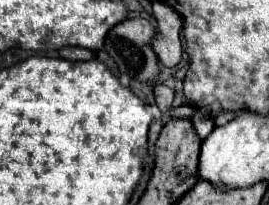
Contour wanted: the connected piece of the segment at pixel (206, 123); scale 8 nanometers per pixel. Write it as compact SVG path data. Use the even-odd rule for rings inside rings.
M192 117L192 123L194 123L194 129L198 131L198 135L202 137L202 139L206 139L208 135L210 135L210 131L212 131L212 127L214 127L214 123L210 121L210 119L206 119L206 117Z

